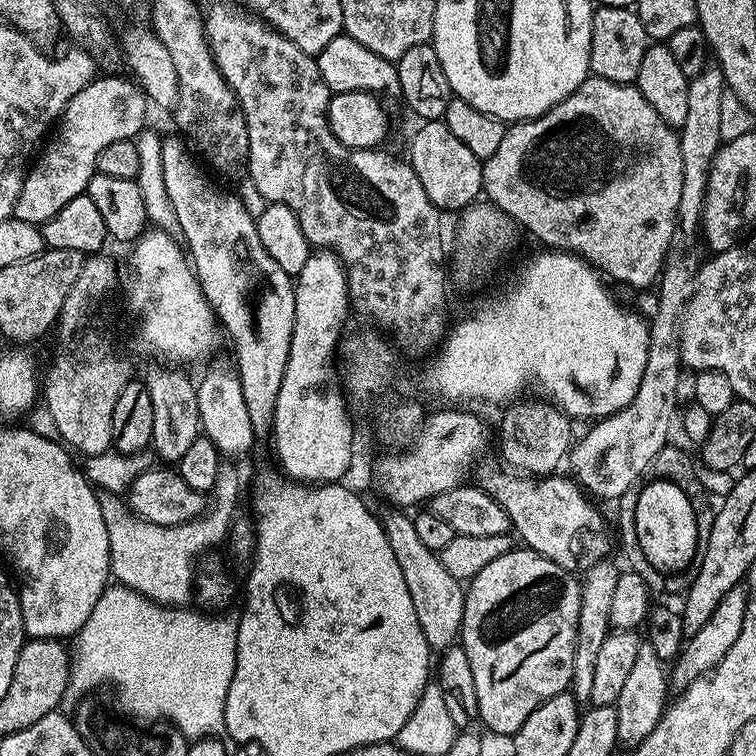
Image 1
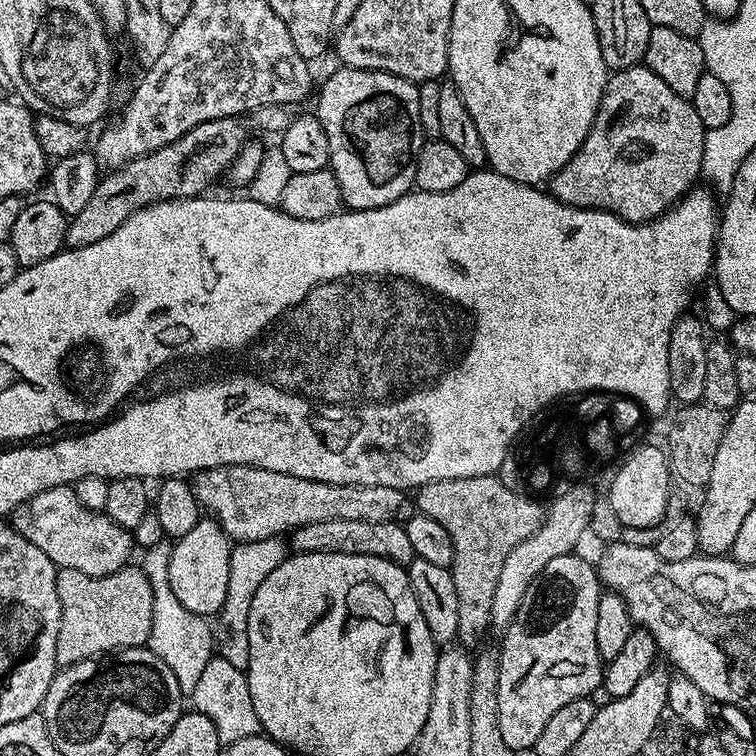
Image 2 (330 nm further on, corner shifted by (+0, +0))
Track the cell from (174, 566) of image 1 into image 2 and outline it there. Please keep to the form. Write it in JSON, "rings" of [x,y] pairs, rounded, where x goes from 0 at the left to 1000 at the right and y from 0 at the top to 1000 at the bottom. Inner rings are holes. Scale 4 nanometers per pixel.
{"rings":[[[214,717],[192,726],[190,741],[185,750],[194,762],[204,786],[204,811],[200,823],[196,856],[206,868],[214,870],[218,878],[229,886],[235,898],[238,914],[251,921],[269,890],[272,878],[283,868],[284,848],[283,836],[276,821],[265,813],[246,807],[241,796],[231,790],[224,772],[224,738],[228,731],[226,718]]]}

